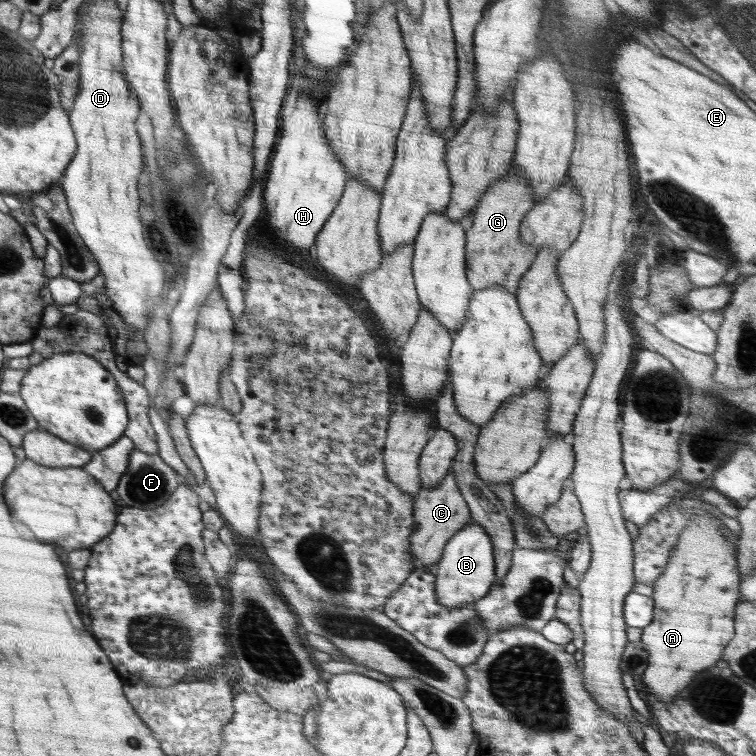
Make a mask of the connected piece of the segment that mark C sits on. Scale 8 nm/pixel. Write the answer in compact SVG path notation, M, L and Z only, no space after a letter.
M451 468L448 469L442 483L438 483L436 487L430 487L426 490L421 488L418 491L418 495L415 496L413 515L414 523L416 523L416 530L412 532L410 537L413 566L417 569L437 565L448 540L464 525L472 521L469 506L460 493L458 485L456 485L456 479L454 479Z

